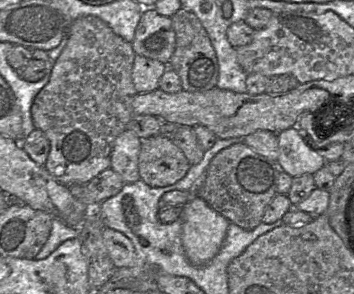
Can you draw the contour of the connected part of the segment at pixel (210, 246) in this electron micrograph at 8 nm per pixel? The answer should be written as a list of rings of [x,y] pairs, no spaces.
[[[202,198],[187,201],[181,210],[182,243],[192,265],[208,263],[220,250],[229,220]]]

